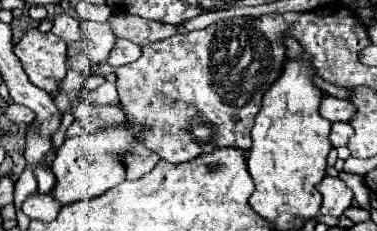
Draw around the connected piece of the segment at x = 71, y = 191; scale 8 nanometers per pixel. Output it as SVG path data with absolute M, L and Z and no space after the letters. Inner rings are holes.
M128 122L128 124L100 128L92 132L82 130L80 136L68 138L56 150L56 158L52 160L52 166L50 166L56 176L56 184L50 192L54 200L58 200L62 206L80 202L80 200L92 200L94 196L102 196L106 190L120 184L126 176L120 154L126 152L132 144L138 144L132 128L134 128L132 122Z

